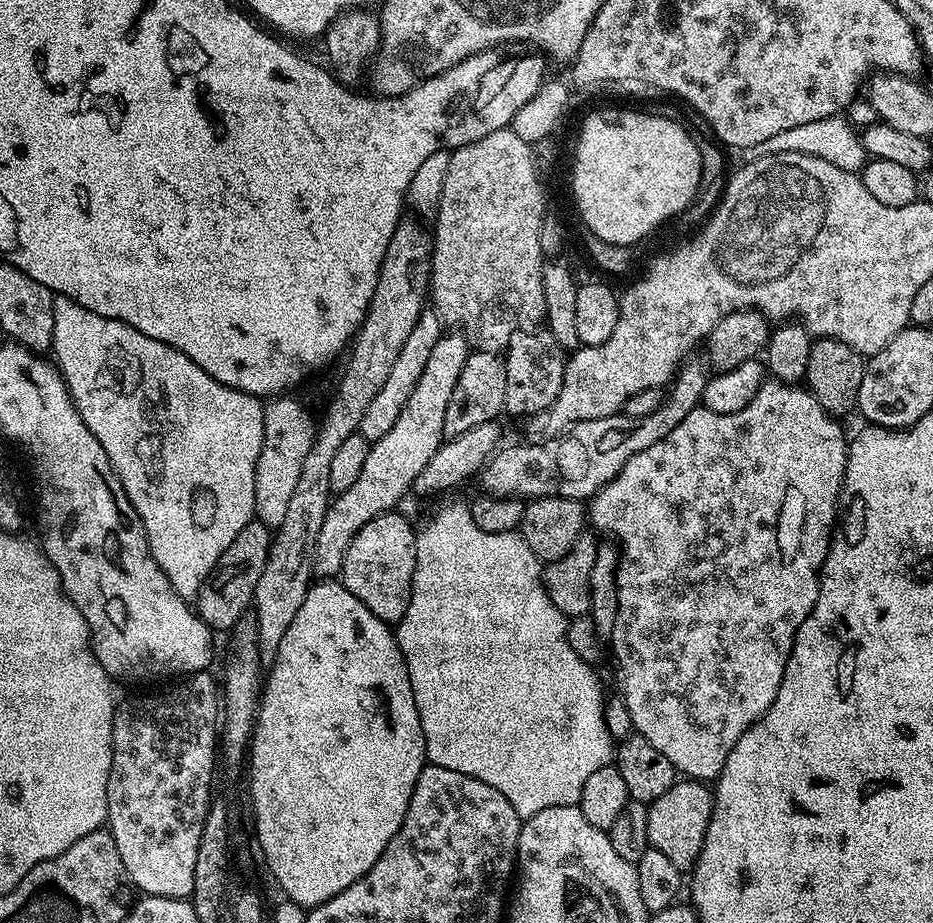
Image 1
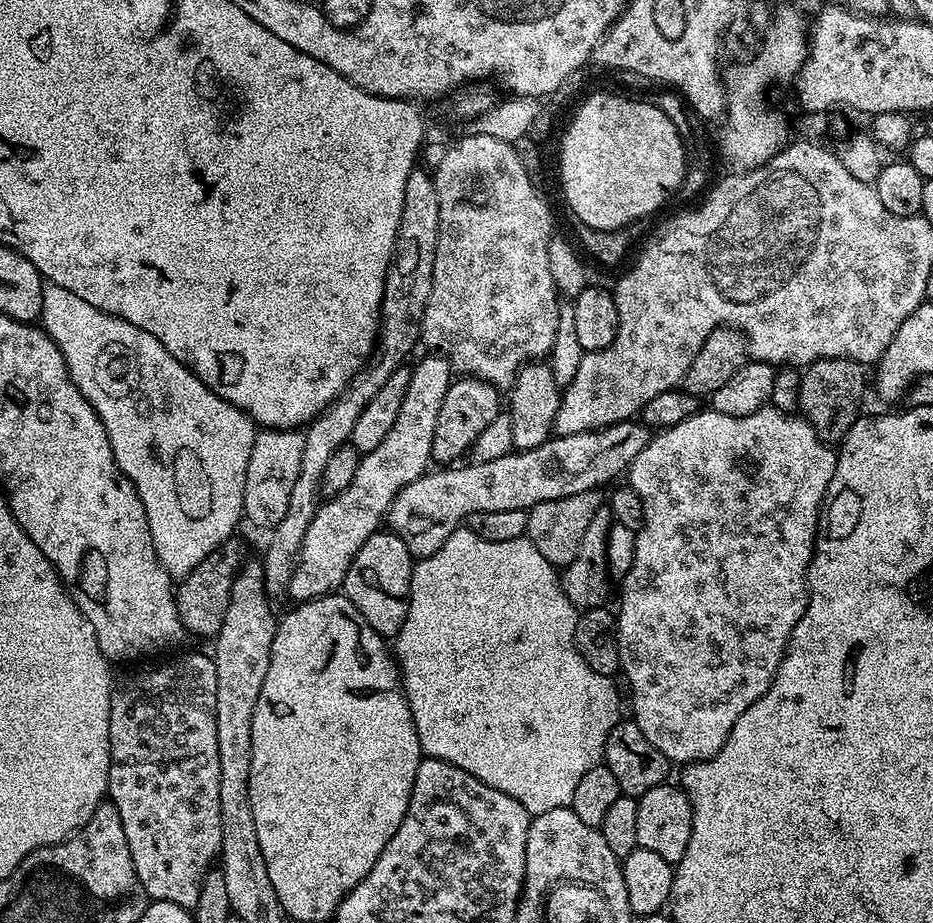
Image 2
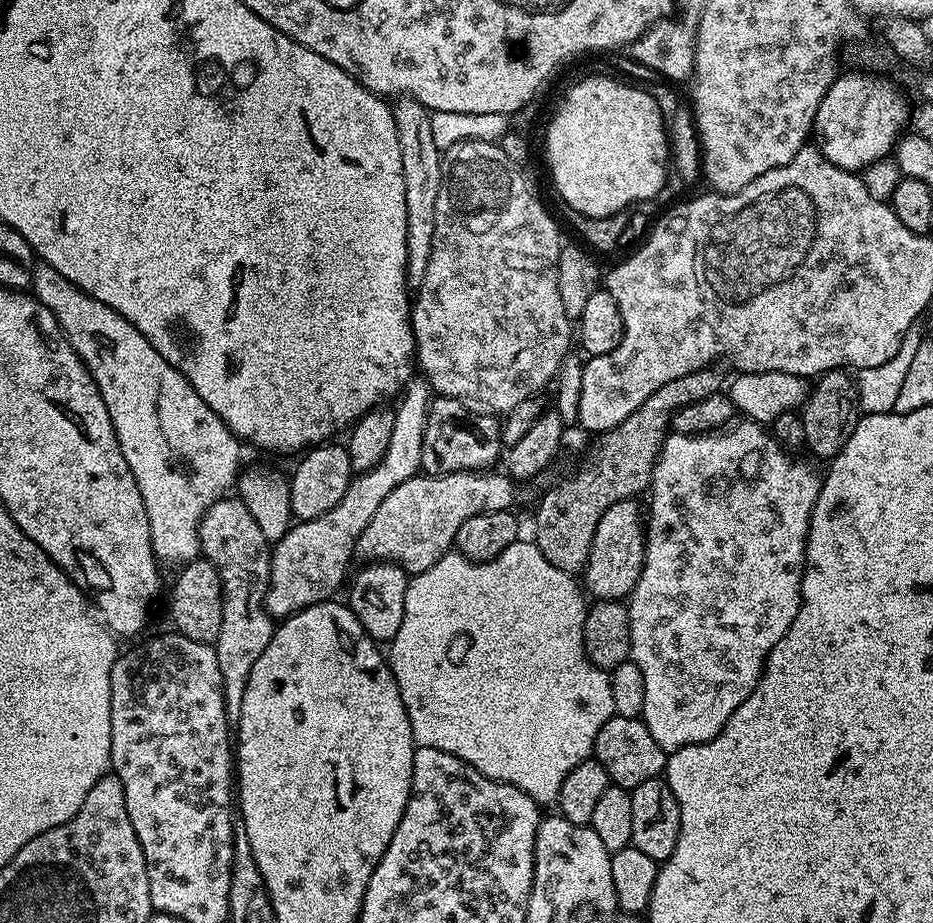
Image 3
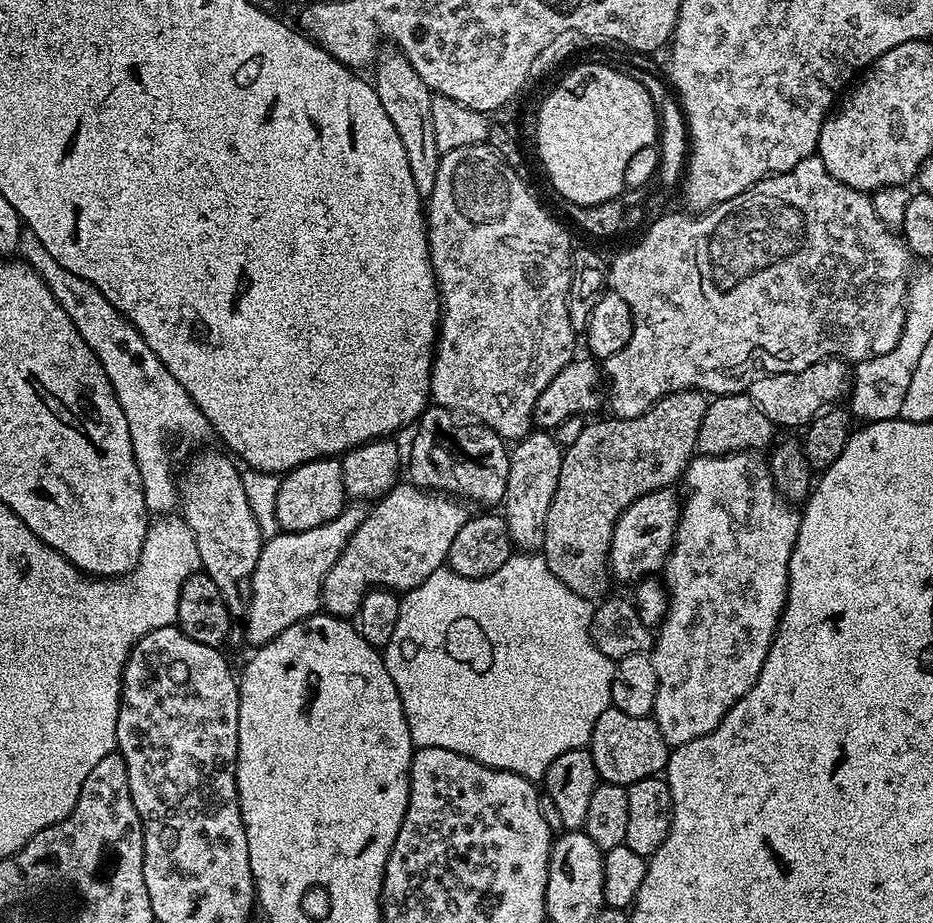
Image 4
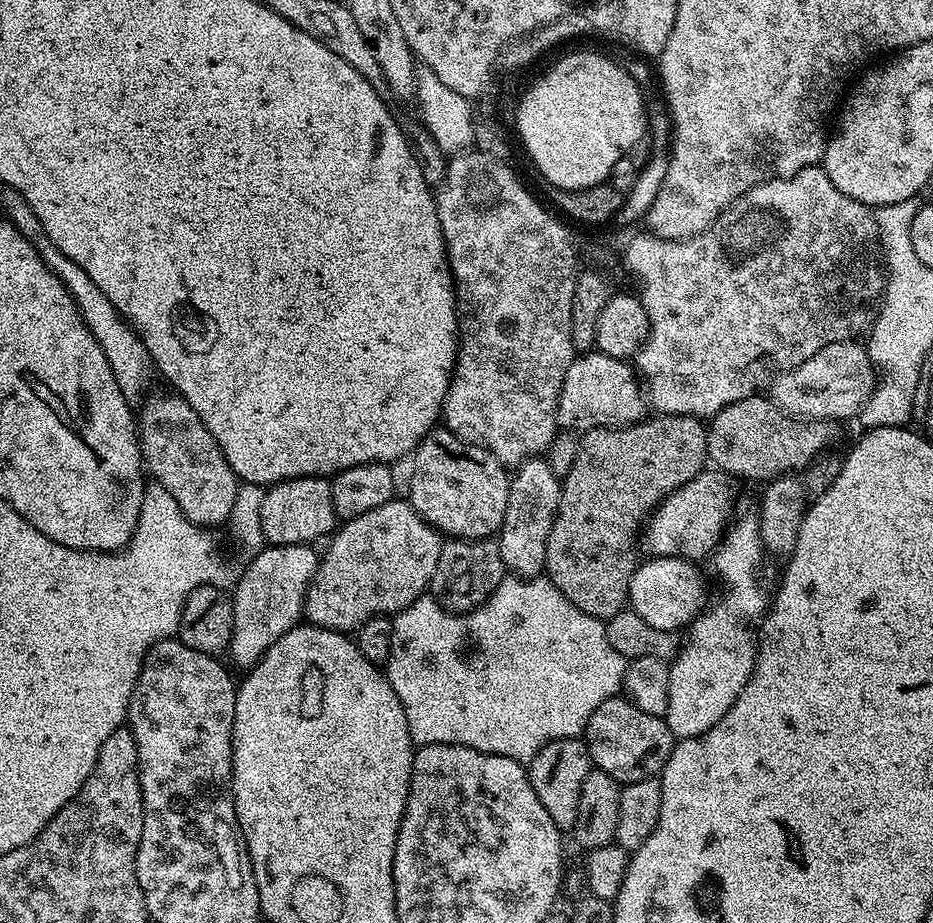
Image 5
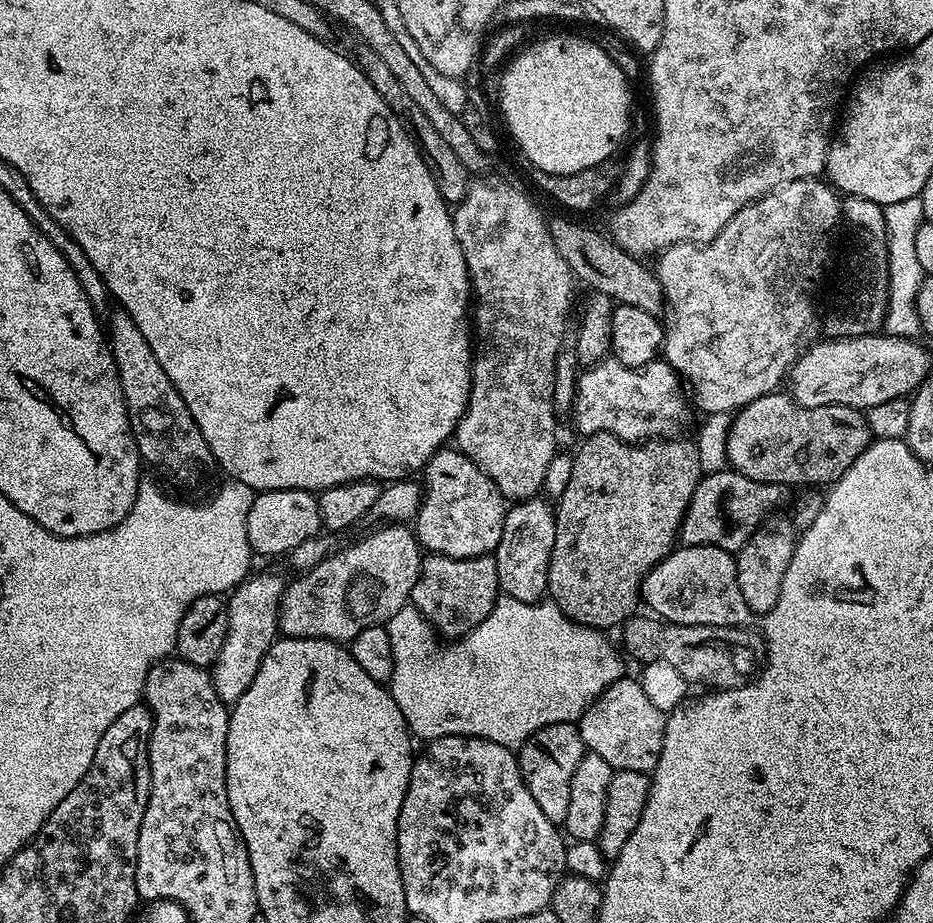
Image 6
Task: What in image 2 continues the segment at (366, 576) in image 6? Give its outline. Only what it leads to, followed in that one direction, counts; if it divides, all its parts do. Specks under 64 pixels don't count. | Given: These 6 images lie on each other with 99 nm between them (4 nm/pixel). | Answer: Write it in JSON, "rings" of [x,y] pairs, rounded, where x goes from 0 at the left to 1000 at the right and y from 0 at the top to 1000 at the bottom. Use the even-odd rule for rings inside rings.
{"rings":[[[668,455],[666,459],[656,459],[653,464],[606,472],[593,471],[585,479],[581,479],[581,483],[543,490],[538,496],[529,496],[529,501],[497,501],[498,503],[494,502],[492,505],[476,505],[467,509],[472,511],[460,509],[444,522],[439,522],[439,527],[427,531],[422,544],[416,550],[414,568],[419,575],[429,580],[431,587],[435,587],[443,603],[453,605],[465,600],[465,596],[469,596],[474,587],[478,587],[478,583],[482,583],[482,579],[487,579],[487,574],[501,564],[505,555],[565,553],[577,544],[611,540],[611,535],[646,530],[646,524],[654,523],[659,516],[668,517],[672,512],[673,506],[680,501],[682,493],[693,483],[696,476],[697,465],[693,459]]]}

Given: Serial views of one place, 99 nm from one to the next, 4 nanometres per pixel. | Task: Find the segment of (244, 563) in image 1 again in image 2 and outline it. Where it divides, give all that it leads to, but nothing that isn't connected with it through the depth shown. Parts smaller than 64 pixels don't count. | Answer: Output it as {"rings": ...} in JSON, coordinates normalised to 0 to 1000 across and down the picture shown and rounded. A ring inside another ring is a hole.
{"rings":[[[253,584],[241,585],[192,629],[188,638],[189,655],[198,686],[229,691],[238,683],[238,670],[242,670],[242,657],[247,657],[247,639],[264,607],[262,589]]]}

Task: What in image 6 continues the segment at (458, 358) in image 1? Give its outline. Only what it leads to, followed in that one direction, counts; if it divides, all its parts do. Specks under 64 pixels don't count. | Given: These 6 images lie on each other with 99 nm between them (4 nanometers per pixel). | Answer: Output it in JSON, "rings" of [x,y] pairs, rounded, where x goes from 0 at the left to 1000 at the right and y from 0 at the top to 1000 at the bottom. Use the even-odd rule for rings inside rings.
{"rings":[[[273,620],[254,633],[243,647],[242,696],[238,696],[238,709],[234,709],[225,725],[234,756],[245,765],[253,763],[255,756],[268,748],[268,739],[272,739],[272,730],[277,730],[281,713],[285,713],[300,685],[300,649],[304,647],[307,628],[296,620]]]}

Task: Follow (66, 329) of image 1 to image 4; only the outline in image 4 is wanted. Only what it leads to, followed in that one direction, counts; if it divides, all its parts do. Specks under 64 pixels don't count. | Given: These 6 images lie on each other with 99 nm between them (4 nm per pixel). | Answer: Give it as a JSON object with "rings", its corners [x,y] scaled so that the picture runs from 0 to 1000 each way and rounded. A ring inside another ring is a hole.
{"rings":[[[29,249],[21,252],[20,276],[26,285],[31,286],[40,297],[49,306],[54,319],[75,340],[75,349],[92,366],[92,375],[101,379],[105,392],[109,392],[109,401],[114,401],[114,410],[118,410],[118,418],[122,418],[122,427],[126,431],[126,440],[131,440],[131,449],[135,449],[135,462],[139,462],[139,479],[144,483],[144,496],[148,501],[148,514],[152,514],[152,535],[156,540],[156,548],[160,556],[180,557],[184,550],[191,546],[191,516],[184,512],[184,490],[180,486],[180,477],[190,472],[193,477],[219,477],[225,472],[223,455],[212,444],[212,440],[195,423],[195,414],[178,401],[176,393],[161,379],[161,375],[152,366],[152,362],[130,340],[129,335],[122,333],[110,319],[96,306],[92,306],[84,297],[75,297],[71,288],[64,287],[57,277],[49,272],[49,267],[45,267],[41,254]]]}

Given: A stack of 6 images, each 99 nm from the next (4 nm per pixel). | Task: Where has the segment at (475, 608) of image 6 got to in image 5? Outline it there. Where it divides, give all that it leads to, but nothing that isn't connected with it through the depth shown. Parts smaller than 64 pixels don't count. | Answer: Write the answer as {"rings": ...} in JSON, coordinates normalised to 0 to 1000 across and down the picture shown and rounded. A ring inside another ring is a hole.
{"rings":[[[480,583],[473,588],[469,613],[463,623],[462,640],[482,663],[505,663],[514,658],[538,632],[542,616],[538,609],[536,586],[532,583],[521,585],[494,585]]]}

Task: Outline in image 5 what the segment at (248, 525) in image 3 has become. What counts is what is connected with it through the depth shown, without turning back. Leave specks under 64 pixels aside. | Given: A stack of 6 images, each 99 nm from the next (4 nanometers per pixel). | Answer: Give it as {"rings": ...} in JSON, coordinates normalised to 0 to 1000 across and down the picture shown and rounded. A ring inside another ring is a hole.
{"rings":[[[192,427],[183,428],[160,428],[149,439],[150,492],[158,515],[182,534],[195,557],[199,557],[206,568],[232,574],[235,568],[243,569],[249,562],[255,521],[217,453],[212,453],[210,445]]]}

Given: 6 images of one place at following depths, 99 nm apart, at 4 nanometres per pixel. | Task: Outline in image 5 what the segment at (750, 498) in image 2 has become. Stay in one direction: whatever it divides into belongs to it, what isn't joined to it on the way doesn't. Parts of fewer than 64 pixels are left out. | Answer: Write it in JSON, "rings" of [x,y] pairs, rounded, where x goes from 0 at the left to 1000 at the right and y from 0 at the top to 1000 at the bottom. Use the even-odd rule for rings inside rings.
{"rings":[[[809,558],[792,559],[781,567],[775,585],[761,602],[763,620],[772,632],[772,642],[768,646],[766,642],[762,653],[737,677],[737,690],[734,693],[732,690],[717,723],[717,764],[711,777],[725,802],[750,797],[767,785],[782,769],[782,765],[787,765],[810,720],[811,694],[808,692],[808,681],[825,658],[825,641],[819,638],[815,629],[815,614],[819,611],[821,599],[815,582],[814,562]]]}

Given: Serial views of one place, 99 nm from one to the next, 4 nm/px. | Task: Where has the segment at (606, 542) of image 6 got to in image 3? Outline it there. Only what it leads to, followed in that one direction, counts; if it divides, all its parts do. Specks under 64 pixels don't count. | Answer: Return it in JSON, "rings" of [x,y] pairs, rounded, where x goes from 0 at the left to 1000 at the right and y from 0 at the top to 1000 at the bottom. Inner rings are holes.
{"rings":[[[760,397],[752,401],[744,401],[744,405],[731,405],[731,410],[722,410],[722,414],[714,414],[704,425],[697,427],[671,457],[658,462],[658,466],[644,468],[638,473],[639,482],[626,503],[626,508],[618,516],[610,518],[606,524],[596,524],[579,542],[574,550],[574,581],[572,588],[589,605],[594,613],[598,613],[600,620],[612,620],[614,622],[625,621],[626,611],[630,608],[632,589],[637,587],[637,574],[641,574],[641,563],[658,544],[663,542],[675,542],[685,538],[685,533],[696,528],[699,523],[699,510],[703,504],[703,497],[707,495],[707,489],[712,482],[713,472],[717,471],[720,451],[731,440],[740,440],[752,431],[761,431],[773,424],[772,407],[766,398]]]}

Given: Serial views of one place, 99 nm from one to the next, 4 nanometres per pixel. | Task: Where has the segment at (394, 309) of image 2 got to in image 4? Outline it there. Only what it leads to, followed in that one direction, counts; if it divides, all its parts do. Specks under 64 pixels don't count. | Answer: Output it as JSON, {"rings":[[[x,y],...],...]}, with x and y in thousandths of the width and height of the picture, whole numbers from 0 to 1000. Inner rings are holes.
{"rings":[[[419,54],[402,66],[403,87],[401,94],[405,102],[405,111],[409,111],[412,126],[418,128],[420,142],[431,150],[431,158],[435,163],[435,176],[439,176],[439,190],[444,193],[444,202],[448,202],[448,210],[458,215],[465,206],[465,196],[469,193],[473,165],[465,150],[465,127],[463,121],[464,101],[452,89],[448,76],[433,62],[428,54]]]}

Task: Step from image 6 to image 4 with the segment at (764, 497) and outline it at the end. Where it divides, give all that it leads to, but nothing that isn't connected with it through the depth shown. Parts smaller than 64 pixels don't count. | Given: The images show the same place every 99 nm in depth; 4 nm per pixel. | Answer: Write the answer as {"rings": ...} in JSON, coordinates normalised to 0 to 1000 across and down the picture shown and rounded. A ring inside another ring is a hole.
{"rings":[[[719,528],[701,531],[697,535],[684,540],[675,548],[671,548],[671,553],[662,561],[652,597],[652,613],[657,629],[666,628],[667,632],[677,635],[708,619],[712,608],[716,606],[716,600],[725,587],[725,571],[729,564],[729,551],[731,549],[730,538],[723,537],[720,532]]]}

